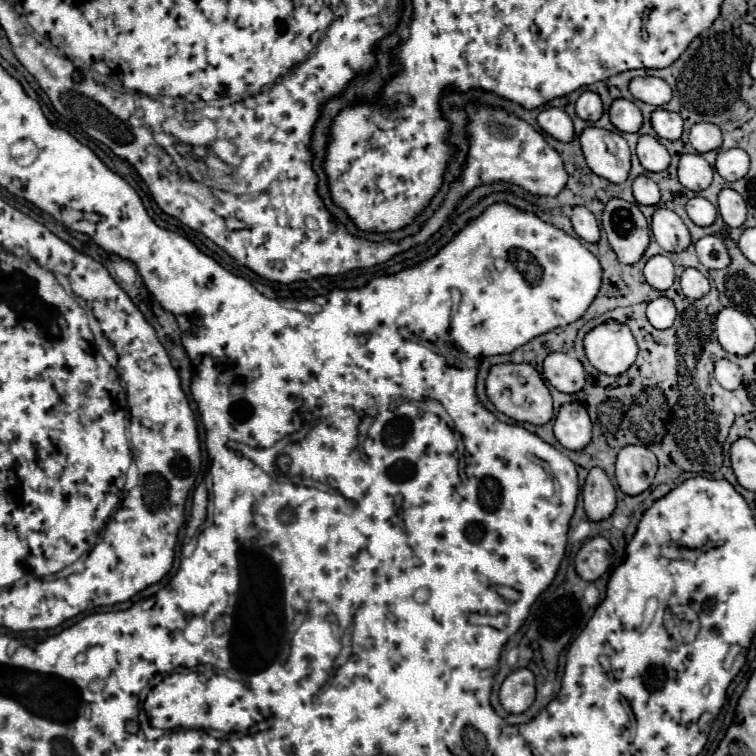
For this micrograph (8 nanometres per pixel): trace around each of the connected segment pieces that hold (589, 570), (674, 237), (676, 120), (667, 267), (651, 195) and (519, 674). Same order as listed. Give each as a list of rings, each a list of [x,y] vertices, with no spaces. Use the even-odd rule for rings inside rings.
[[[594,536],[582,544],[574,558],[574,568],[578,576],[586,582],[594,582],[608,570],[608,558],[610,558],[610,542],[604,536]]]
[[[658,208],[652,216],[650,230],[666,252],[682,252],[690,244],[690,234],[680,216],[668,208]]]
[[[656,108],[652,112],[652,128],[660,138],[678,140],[682,136],[682,118],[676,112],[668,112],[664,108]]]
[[[652,256],[646,266],[644,266],[644,276],[646,276],[646,282],[656,288],[656,290],[668,290],[676,278],[674,274],[674,264],[668,256]]]
[[[640,174],[634,182],[632,182],[632,192],[634,192],[634,198],[638,204],[650,204],[650,206],[656,206],[658,200],[660,200],[660,190],[658,190],[658,184],[654,180],[650,180],[648,176]]]
[[[518,668],[506,676],[500,686],[500,704],[506,712],[520,714],[524,712],[536,696],[534,688],[534,674],[528,668]]]

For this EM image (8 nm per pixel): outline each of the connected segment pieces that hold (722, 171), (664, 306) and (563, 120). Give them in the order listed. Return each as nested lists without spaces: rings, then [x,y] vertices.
[[[742,148],[720,150],[716,158],[716,170],[728,182],[744,178],[748,172],[748,154]]]
[[[660,296],[652,302],[648,302],[648,310],[646,310],[646,316],[648,316],[648,322],[654,326],[654,328],[670,328],[674,318],[676,318],[676,308],[674,308],[674,302],[668,298],[668,296]]]
[[[546,108],[538,114],[538,124],[544,132],[548,132],[550,136],[562,140],[562,142],[570,142],[574,136],[574,126],[570,116],[560,110],[560,108]]]

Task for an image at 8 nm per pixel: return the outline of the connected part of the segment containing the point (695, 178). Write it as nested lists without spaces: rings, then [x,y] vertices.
[[[682,154],[678,162],[678,180],[692,192],[702,192],[712,182],[712,166],[702,154]]]

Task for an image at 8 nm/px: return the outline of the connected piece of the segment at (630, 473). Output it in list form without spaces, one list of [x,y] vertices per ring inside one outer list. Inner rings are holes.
[[[634,444],[622,448],[616,458],[616,480],[620,490],[630,496],[644,492],[652,484],[656,468],[658,462],[650,448]]]

